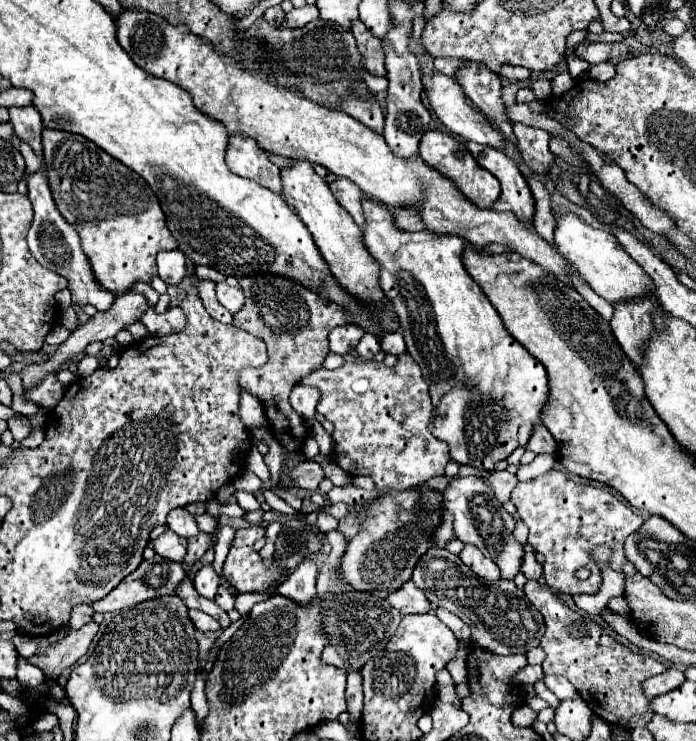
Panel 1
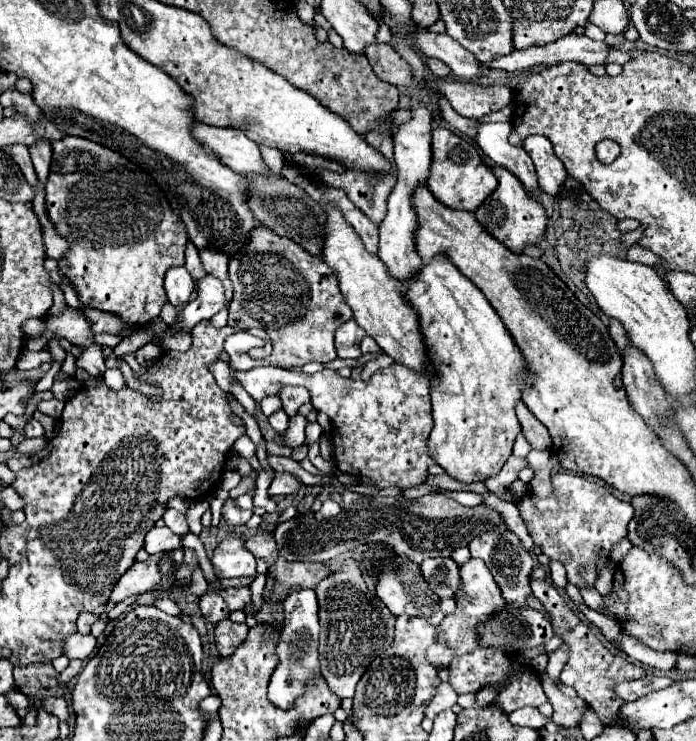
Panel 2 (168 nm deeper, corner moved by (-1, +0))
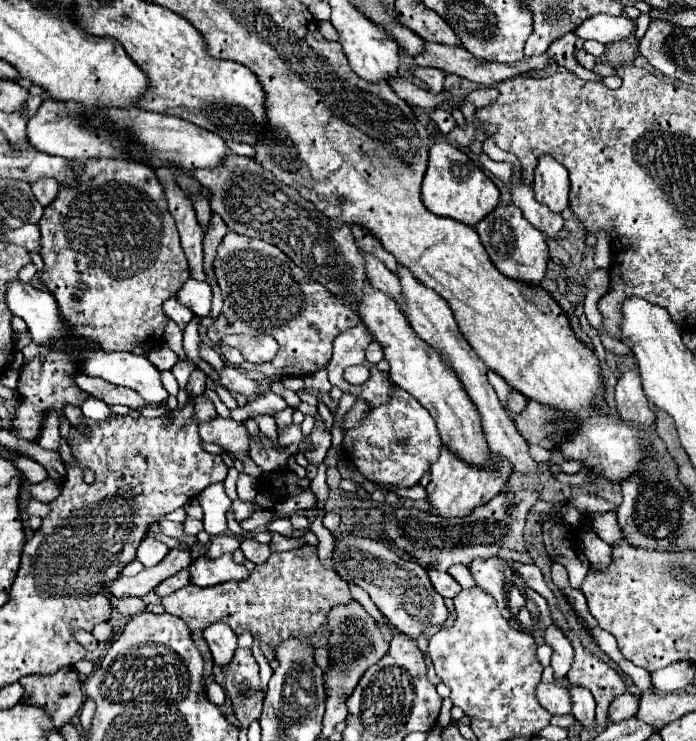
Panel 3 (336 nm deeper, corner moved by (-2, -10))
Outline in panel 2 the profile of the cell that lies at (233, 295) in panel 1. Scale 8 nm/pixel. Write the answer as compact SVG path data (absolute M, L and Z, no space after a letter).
M207 274L207 278L201 278L201 282L197 284L197 296L189 304L185 304L185 308L181 308L179 328L191 330L201 320L209 320L221 308L225 308L223 284L215 276Z

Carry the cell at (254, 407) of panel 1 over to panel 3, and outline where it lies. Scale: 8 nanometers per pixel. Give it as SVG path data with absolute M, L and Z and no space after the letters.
M194 370L192 376L189 377L186 390L188 392L202 392L202 386L204 384L206 384L206 374L202 370Z

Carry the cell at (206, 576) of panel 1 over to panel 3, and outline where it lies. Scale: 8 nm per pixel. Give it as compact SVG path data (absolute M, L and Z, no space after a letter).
M212 622L208 628L204 628L202 634L210 646L214 662L218 666L226 666L234 656L234 648L238 646L236 634L232 632L232 628L224 622Z

